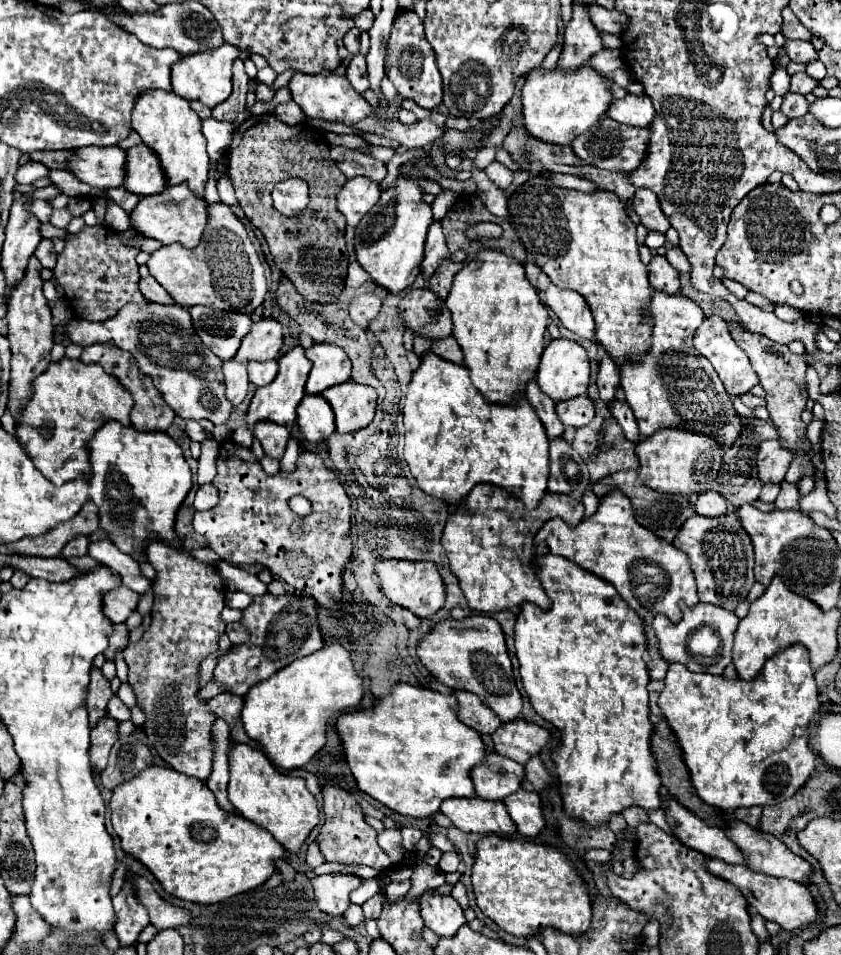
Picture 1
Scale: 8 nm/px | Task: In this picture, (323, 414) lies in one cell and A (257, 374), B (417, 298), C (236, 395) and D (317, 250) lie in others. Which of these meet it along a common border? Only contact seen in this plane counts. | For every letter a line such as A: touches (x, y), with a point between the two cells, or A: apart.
A: apart
B: apart
C: apart
D: apart

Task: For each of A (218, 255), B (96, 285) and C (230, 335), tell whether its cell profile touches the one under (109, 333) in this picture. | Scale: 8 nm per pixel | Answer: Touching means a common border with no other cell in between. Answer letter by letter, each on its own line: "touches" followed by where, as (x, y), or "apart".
A: touches (181, 305)
B: touches (114, 315)
C: touches (201, 338)

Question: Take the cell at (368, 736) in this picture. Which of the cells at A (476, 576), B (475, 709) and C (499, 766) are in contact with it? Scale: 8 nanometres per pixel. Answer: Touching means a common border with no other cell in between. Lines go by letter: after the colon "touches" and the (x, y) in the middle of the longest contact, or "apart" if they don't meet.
A: apart
B: touches (462, 721)
C: touches (471, 777)

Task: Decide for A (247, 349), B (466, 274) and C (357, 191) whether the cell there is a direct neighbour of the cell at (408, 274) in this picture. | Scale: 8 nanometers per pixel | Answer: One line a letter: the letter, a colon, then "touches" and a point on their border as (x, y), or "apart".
A: apart
B: apart
C: touches (370, 209)

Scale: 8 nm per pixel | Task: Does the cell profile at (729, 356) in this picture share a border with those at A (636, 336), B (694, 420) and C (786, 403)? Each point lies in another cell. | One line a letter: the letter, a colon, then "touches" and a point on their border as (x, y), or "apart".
A: apart
B: touches (708, 359)
C: touches (744, 352)

